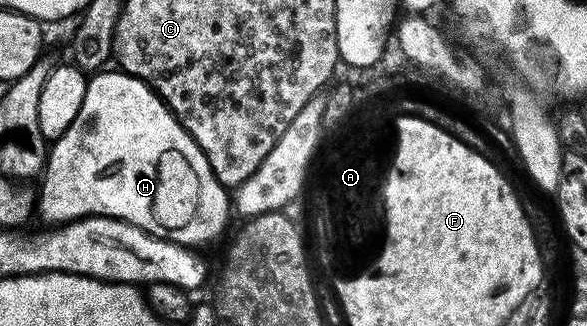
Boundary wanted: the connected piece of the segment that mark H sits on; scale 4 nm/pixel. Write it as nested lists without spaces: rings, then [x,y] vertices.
[[[104,69],[88,78],[85,101],[81,101],[81,113],[77,113],[73,125],[65,129],[63,136],[50,144],[45,170],[41,175],[43,188],[38,188],[37,191],[38,218],[43,218],[47,222],[44,224],[47,225],[62,225],[72,223],[75,219],[86,219],[89,215],[106,215],[108,219],[120,219],[137,225],[142,231],[148,231],[150,235],[156,235],[159,239],[167,239],[173,245],[192,249],[198,248],[198,243],[207,243],[210,239],[217,238],[226,229],[227,218],[233,215],[233,203],[229,198],[228,188],[217,181],[205,153],[195,144],[191,134],[177,122],[175,114],[168,109],[167,104],[137,77],[127,74],[122,69],[111,70]]]

